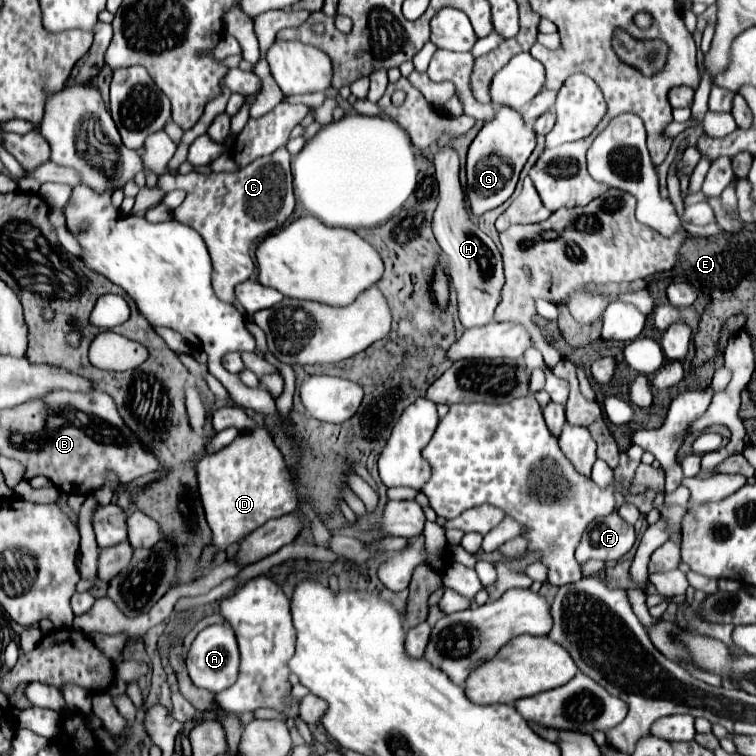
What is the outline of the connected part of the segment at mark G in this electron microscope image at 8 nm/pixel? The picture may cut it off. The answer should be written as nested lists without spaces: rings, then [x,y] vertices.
[[[501,107],[495,113],[495,117],[483,125],[483,129],[469,145],[467,165],[465,165],[467,173],[465,193],[469,199],[471,213],[475,217],[481,217],[483,213],[499,207],[513,195],[519,173],[527,163],[529,155],[533,153],[533,149],[535,149],[535,131],[523,123],[521,113],[509,107]]]

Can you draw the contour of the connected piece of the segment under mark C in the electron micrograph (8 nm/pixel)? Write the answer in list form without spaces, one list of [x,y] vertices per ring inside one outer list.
[[[279,147],[275,153],[255,159],[235,173],[193,171],[187,175],[165,173],[159,177],[157,185],[161,189],[183,189],[187,193],[185,201],[173,211],[173,215],[177,221],[199,231],[201,237],[207,241],[213,259],[213,289],[221,301],[233,303],[233,287],[253,275],[255,265],[249,255],[251,243],[279,229],[295,209],[289,159],[289,151],[285,147]]]

